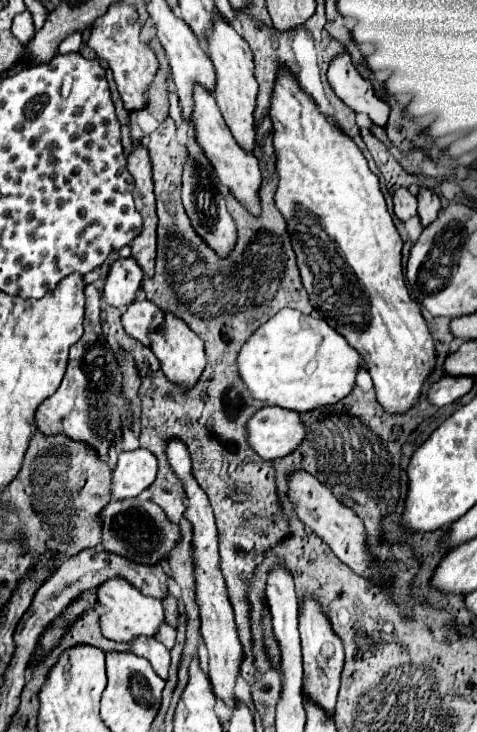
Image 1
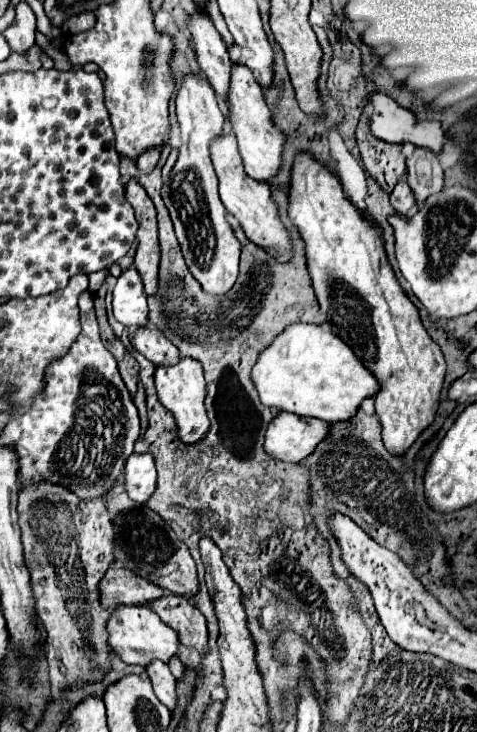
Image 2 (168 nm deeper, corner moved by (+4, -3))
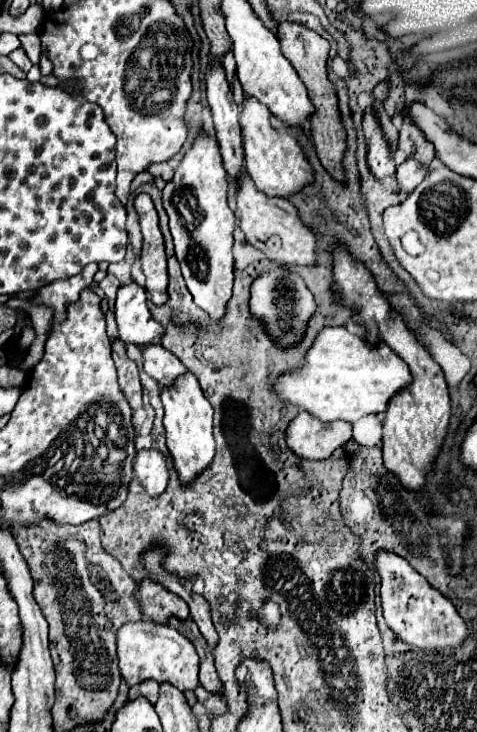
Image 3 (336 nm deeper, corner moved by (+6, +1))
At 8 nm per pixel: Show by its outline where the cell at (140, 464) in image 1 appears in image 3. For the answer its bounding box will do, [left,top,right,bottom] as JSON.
[134,449,168,495]

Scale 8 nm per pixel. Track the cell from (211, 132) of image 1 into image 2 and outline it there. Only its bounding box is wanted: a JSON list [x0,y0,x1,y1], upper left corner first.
[210,135,294,263]

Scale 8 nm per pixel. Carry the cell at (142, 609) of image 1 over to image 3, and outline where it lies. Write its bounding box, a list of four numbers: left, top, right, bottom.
[116,619,198,691]

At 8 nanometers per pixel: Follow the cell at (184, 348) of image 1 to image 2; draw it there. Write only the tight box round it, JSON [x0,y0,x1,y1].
[156,359,210,445]

